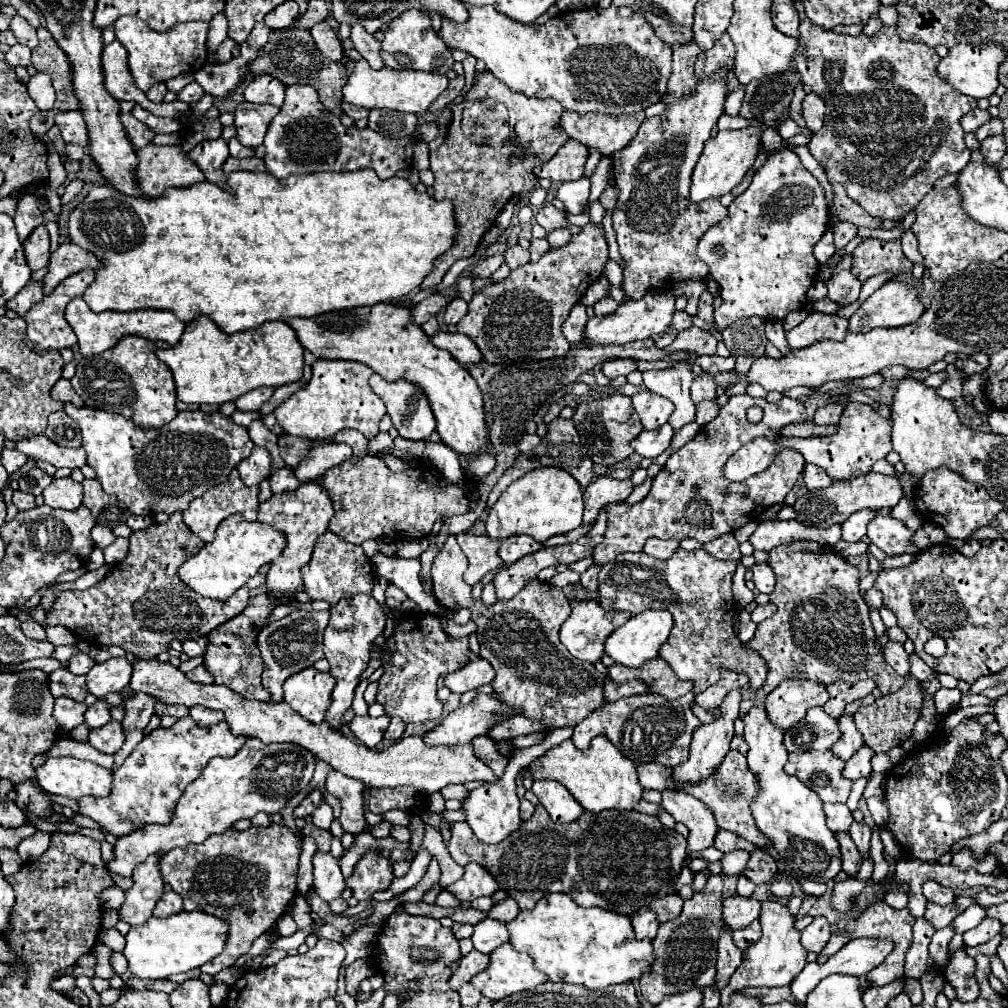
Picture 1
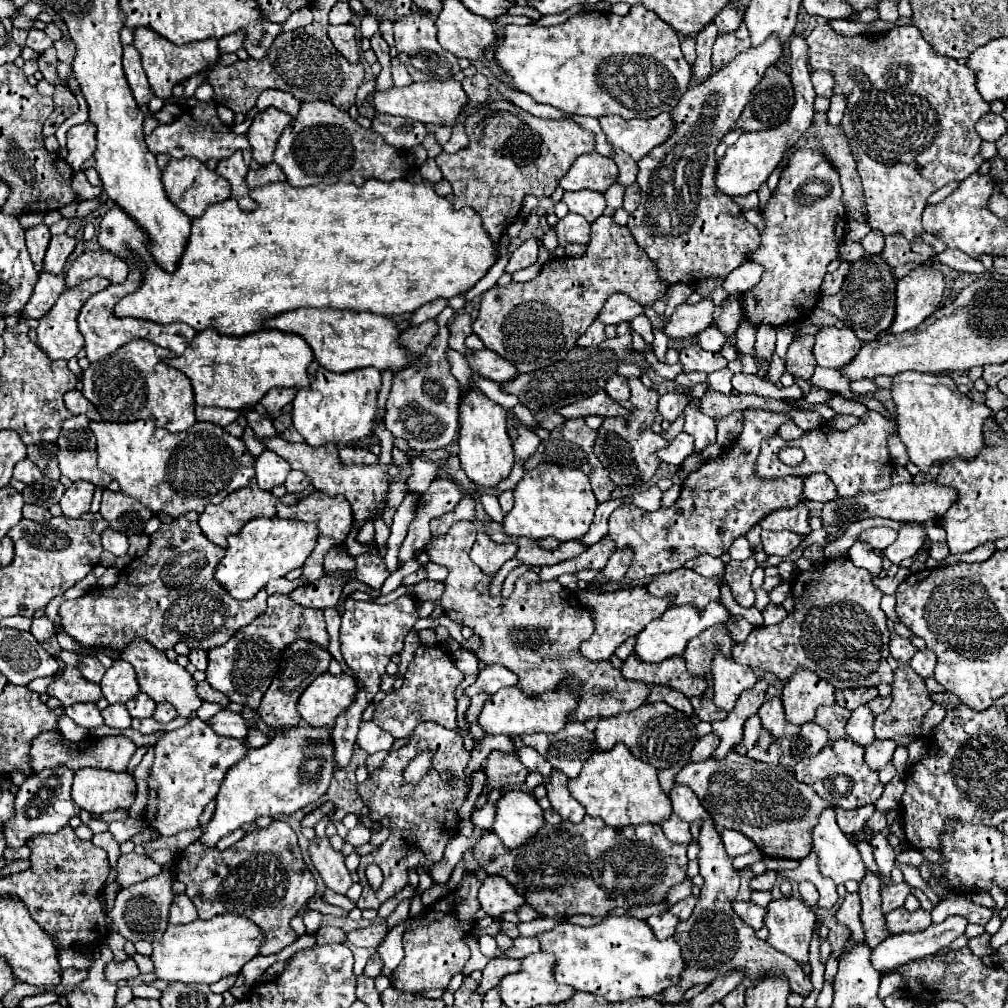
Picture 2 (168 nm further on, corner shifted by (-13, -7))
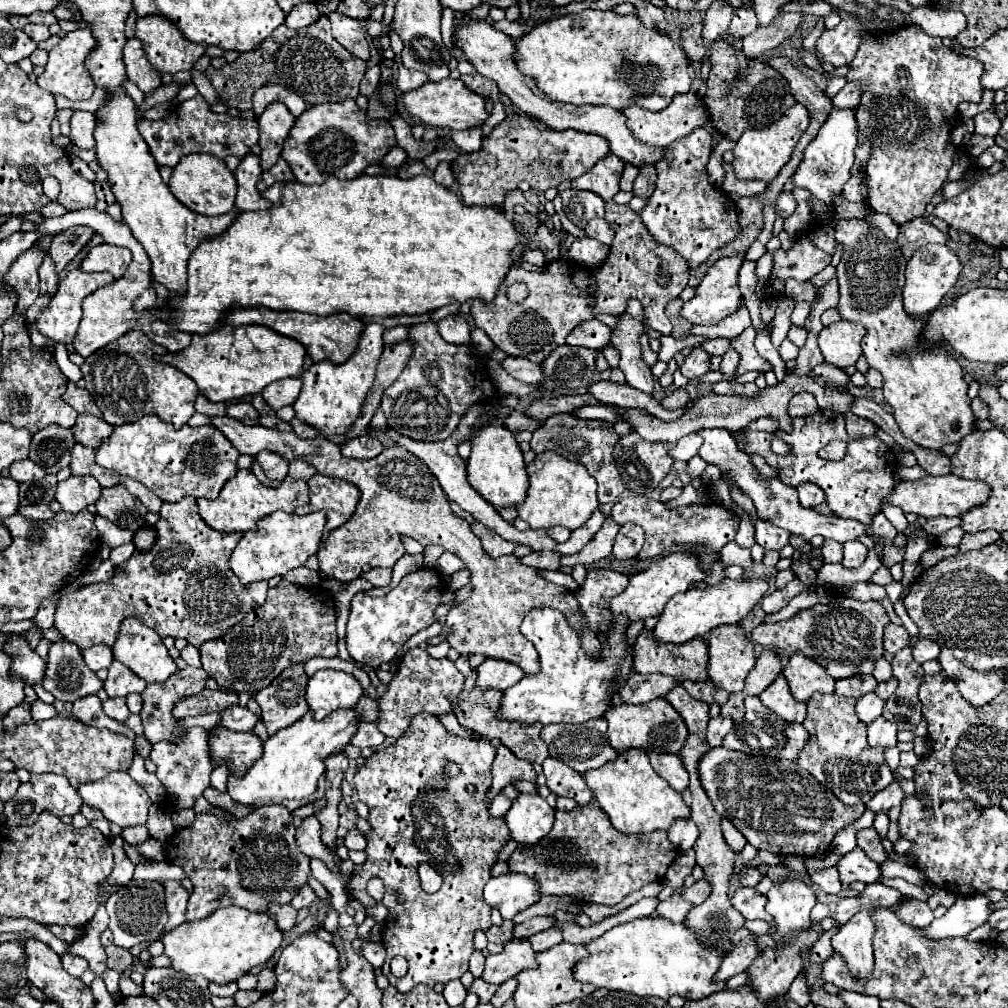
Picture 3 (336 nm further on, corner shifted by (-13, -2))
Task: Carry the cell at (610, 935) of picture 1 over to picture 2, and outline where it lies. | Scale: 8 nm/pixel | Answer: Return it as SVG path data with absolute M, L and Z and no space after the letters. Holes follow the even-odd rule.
M610 915L602 923L594 927L580 927L568 921L560 921L552 931L538 935L542 943L542 951L548 951L556 957L556 981L572 985L578 991L586 991L592 995L602 995L606 1001L626 1001L632 997L654 997L664 989L678 985L680 973L686 969L680 953L680 945L674 937L658 941L646 925L646 921L634 919L630 915Z

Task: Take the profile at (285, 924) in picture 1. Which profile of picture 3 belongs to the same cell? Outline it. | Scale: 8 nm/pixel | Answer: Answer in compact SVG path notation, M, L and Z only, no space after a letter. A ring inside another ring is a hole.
M290 904L284 908L274 908L274 918L282 932L288 932L296 926L296 910Z

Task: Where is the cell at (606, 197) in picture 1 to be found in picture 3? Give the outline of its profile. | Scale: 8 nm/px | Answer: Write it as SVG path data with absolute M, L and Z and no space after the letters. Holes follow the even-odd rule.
M652 164L650 166L644 166L640 170L640 174L636 176L636 180L634 180L634 190L632 190L634 196L640 196L640 198L648 200L650 194L654 192L654 180L656 180L654 166Z

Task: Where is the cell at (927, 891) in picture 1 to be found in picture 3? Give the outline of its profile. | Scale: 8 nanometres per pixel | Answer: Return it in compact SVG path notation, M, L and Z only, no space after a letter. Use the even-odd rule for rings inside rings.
M982 894L972 896L960 896L944 916L934 918L930 926L922 930L922 934L930 940L942 940L942 938L956 938L966 936L974 928L982 926L986 918L990 916L990 900Z

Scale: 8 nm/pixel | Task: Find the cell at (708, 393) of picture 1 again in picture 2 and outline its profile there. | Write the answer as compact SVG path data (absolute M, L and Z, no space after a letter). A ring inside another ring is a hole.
M724 367L724 369L720 369L720 371L714 371L714 373L708 375L708 387L728 395L728 393L732 393L732 383L730 383L732 375L734 375L734 373L732 373L728 367Z

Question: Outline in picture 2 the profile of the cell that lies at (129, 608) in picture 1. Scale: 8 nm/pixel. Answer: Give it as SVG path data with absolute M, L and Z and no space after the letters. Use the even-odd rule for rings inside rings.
M190 511L182 517L172 519L172 523L162 523L162 527L152 533L150 539L152 541L148 551L132 559L132 563L126 567L126 573L120 575L114 587L98 587L78 599L64 601L60 605L58 615L62 619L64 633L68 633L76 643L80 643L82 647L102 645L114 651L122 651L136 637L142 637L160 651L172 649L180 641L184 641L190 649L198 647L208 651L212 647L222 645L238 629L250 625L266 609L268 593L264 589L260 589L258 595L254 595L250 601L238 601L230 597L230 593L226 593L226 589L222 589L218 581L214 581L214 569L222 561L226 551L204 537L198 527L198 513Z

